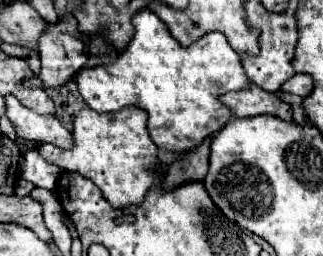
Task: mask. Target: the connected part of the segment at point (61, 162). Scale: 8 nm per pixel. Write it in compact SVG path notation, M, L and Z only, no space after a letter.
M84 106L80 110L80 114L74 118L74 148L72 150L62 150L56 148L52 144L42 144L38 146L38 152L42 154L44 160L48 160L50 164L60 166L66 172L78 172L84 178L92 180L104 194L104 198L112 204L112 208L128 208L128 206L138 206L146 192L154 186L160 184L160 160L158 160L158 148L156 144L150 140L148 134L148 114L142 108L124 108L122 112L116 114L98 114L92 108Z

